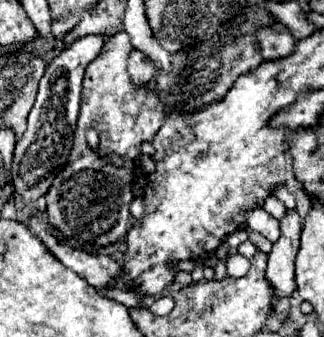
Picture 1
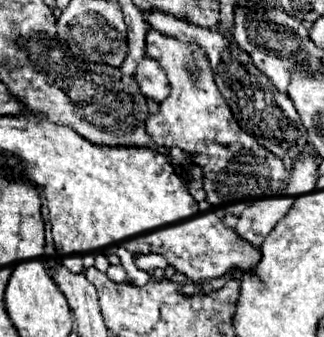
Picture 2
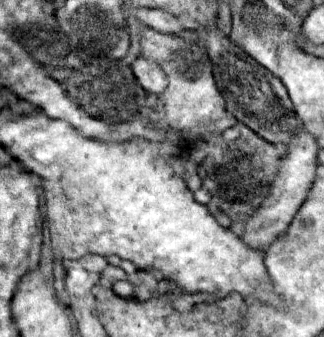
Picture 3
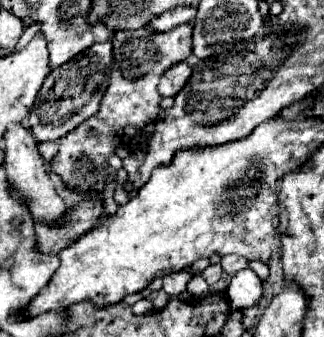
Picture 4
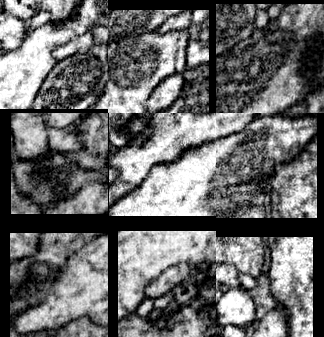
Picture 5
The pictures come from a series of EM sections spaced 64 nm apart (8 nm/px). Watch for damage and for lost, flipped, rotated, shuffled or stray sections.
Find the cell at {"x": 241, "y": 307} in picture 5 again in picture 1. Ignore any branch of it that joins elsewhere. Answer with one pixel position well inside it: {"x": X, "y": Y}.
{"x": 260, "y": 221}

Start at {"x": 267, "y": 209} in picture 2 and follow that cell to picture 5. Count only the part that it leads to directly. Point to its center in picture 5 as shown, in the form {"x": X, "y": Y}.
{"x": 30, "y": 141}

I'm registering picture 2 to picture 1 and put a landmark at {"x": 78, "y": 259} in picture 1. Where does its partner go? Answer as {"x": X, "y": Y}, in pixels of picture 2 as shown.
{"x": 267, "y": 214}

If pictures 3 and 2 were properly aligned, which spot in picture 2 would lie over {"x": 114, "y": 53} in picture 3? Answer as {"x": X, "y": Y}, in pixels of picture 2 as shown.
{"x": 116, "y": 59}

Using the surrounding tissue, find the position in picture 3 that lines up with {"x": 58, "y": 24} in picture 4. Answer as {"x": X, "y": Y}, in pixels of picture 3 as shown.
{"x": 265, "y": 24}

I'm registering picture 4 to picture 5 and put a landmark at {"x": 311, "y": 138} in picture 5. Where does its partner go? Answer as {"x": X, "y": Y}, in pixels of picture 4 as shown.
{"x": 318, "y": 146}

